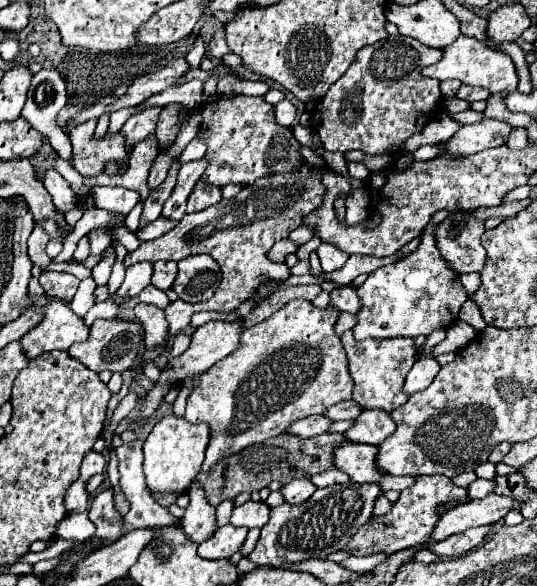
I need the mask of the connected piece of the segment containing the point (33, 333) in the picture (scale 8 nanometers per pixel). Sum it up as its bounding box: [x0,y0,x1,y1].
[20,295,88,359]

